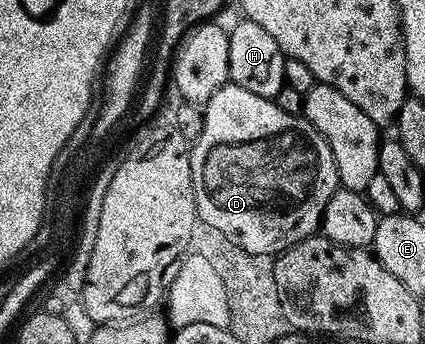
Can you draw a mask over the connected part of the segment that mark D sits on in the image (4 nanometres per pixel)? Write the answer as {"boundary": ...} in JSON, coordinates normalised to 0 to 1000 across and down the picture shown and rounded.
{"boundary":[[[529,244],[520,262],[504,267],[504,279],[494,279],[494,291],[475,323],[480,337],[475,384],[447,424],[452,439],[447,488],[452,491],[464,637],[515,669],[525,683],[555,695],[569,724],[593,738],[647,744],[661,738],[666,727],[680,727],[692,709],[736,689],[755,666],[762,608],[776,570],[800,541],[786,453],[776,442],[776,419],[767,419],[767,407],[746,384],[739,360],[708,334],[664,326],[664,314],[654,314],[654,302],[642,288],[598,279],[598,267],[579,267],[579,256],[553,244]]]}

